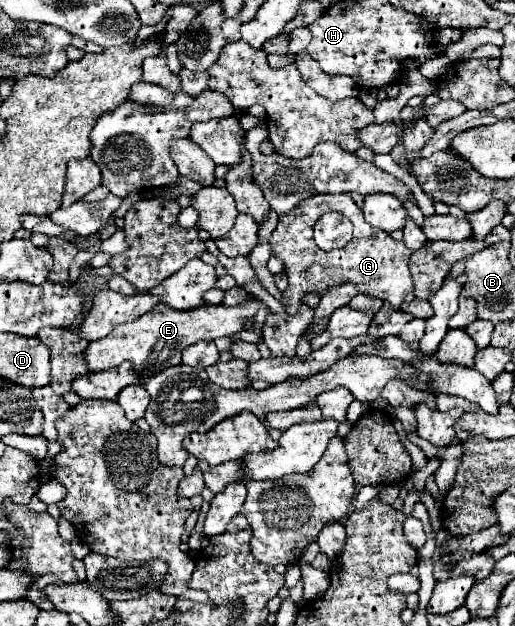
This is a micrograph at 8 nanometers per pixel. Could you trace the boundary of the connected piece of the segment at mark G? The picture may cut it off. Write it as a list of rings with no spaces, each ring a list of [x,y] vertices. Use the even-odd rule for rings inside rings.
[[[315,194],[299,202],[291,212],[279,216],[279,224],[271,234],[269,242],[271,242],[273,256],[281,258],[285,274],[289,278],[289,286],[283,292],[283,300],[287,300],[285,310],[289,314],[295,314],[299,310],[299,306],[303,304],[303,296],[307,292],[323,294],[327,288],[335,284],[343,284],[347,280],[351,280],[357,286],[357,290],[363,292],[365,296],[373,296],[383,302],[389,302],[395,310],[399,310],[403,302],[409,302],[411,298],[415,298],[413,280],[409,274],[411,250],[407,250],[403,242],[393,240],[387,232],[381,232],[379,228],[373,228],[371,224],[367,224],[363,218],[363,212],[359,210],[359,206],[353,202],[349,194],[337,194],[337,196]],[[331,210],[347,216],[355,226],[355,234],[345,248],[323,252],[313,240],[313,226],[323,214]]]

